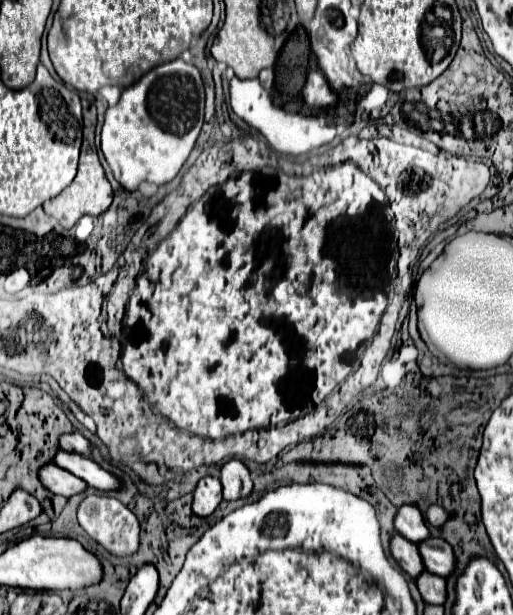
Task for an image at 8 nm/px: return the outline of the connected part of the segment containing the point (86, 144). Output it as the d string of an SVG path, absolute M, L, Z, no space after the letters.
M83 101L83 145L81 145L77 177L73 179L73 185L61 191L61 195L49 199L43 203L43 209L47 215L55 217L65 229L71 229L83 215L101 215L109 209L113 201L113 191L111 185L105 177L105 171L99 163L97 149L95 149L95 123L97 123L97 109L91 101Z

